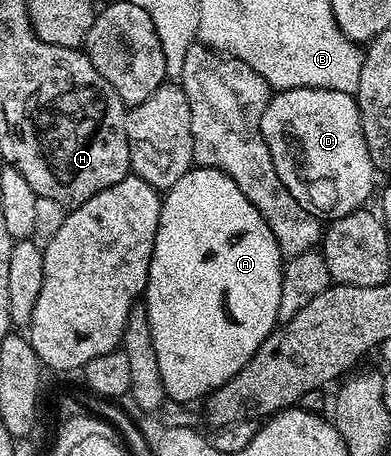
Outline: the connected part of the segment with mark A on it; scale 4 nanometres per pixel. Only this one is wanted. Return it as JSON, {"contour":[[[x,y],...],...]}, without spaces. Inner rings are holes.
{"contour":[[[193,167],[174,186],[164,194],[159,215],[159,227],[155,231],[155,247],[151,255],[149,268],[149,282],[145,285],[143,304],[147,311],[147,319],[151,323],[151,339],[155,339],[155,356],[159,359],[159,375],[163,375],[163,387],[172,400],[182,403],[193,403],[196,397],[208,398],[213,390],[227,383],[256,355],[259,347],[277,328],[279,322],[279,295],[281,294],[281,271],[283,268],[283,254],[271,227],[267,227],[267,219],[235,187],[235,179],[231,179],[218,169]]]}

